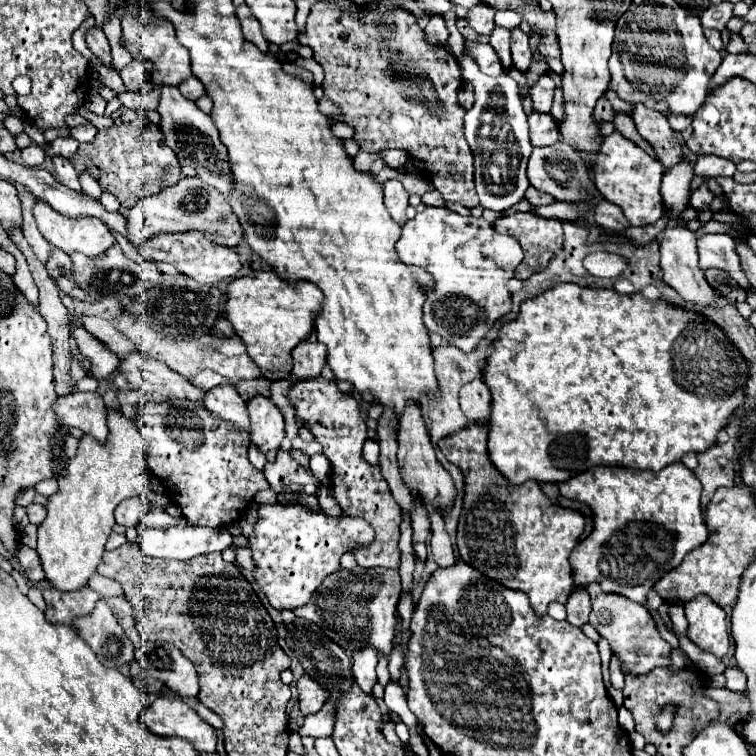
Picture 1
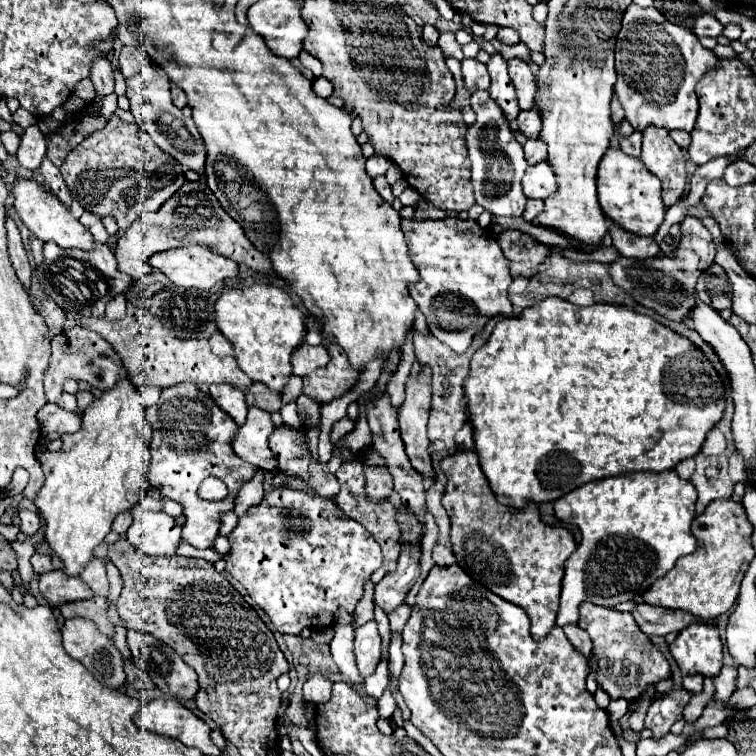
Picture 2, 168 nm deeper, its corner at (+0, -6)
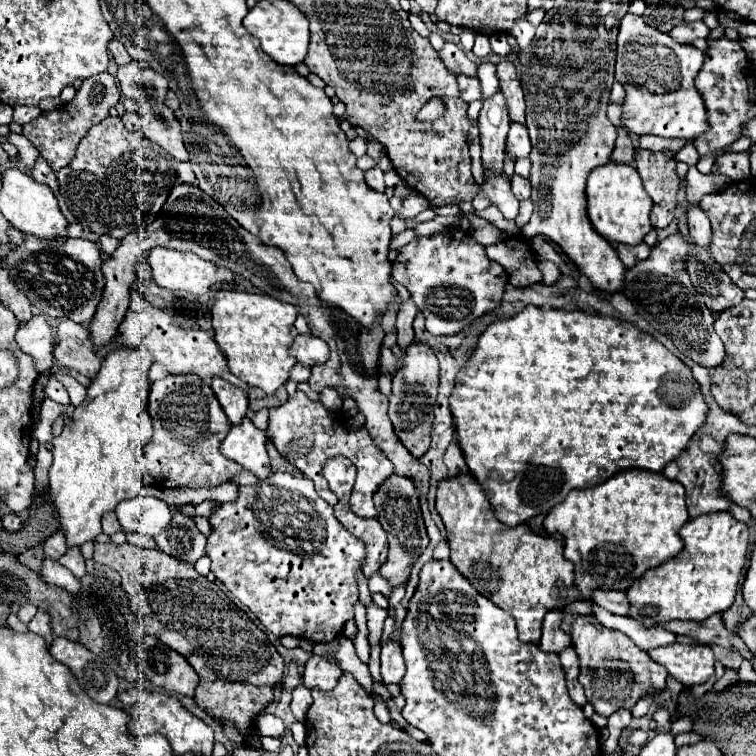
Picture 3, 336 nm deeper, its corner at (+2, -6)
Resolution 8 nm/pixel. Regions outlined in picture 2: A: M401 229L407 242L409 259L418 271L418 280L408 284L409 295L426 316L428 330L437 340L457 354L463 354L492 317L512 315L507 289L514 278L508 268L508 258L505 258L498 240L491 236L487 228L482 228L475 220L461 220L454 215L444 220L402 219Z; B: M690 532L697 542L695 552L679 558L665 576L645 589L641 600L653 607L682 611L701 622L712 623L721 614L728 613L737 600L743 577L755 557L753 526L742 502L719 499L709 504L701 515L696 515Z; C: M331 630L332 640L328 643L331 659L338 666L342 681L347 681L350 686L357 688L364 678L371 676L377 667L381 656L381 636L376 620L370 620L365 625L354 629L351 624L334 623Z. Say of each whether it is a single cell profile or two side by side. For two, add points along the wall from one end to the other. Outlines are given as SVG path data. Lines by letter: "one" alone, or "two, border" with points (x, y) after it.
A: one
B: one
C: two, border (355, 629), (353, 638), (355, 665), (363, 678)

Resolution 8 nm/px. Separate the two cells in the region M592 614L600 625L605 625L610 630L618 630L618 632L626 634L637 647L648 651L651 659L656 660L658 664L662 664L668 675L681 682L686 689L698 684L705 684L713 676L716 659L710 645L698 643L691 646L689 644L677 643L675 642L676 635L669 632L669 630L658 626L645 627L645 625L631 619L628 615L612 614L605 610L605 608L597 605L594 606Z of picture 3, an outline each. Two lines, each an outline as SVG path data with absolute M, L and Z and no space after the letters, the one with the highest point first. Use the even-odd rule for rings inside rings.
M594 606L592 614L600 625L605 625L610 630L618 630L629 636L630 640L645 651L659 646L675 643L675 634L661 627L645 627L628 615L616 615L605 608Z
M675 642L648 650L648 654L658 664L662 664L668 675L681 682L686 689L698 684L705 684L714 674L716 659L710 645L698 643L691 646Z

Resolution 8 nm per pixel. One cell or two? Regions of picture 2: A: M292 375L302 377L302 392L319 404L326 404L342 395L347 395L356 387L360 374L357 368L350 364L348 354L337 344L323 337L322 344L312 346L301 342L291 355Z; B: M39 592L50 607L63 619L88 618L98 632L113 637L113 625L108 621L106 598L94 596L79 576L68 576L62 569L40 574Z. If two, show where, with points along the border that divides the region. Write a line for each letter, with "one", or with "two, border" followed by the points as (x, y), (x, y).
A: two, border (322, 344), (329, 355), (328, 362), (302, 377)
B: two, border (94, 596), (61, 603), (56, 609)

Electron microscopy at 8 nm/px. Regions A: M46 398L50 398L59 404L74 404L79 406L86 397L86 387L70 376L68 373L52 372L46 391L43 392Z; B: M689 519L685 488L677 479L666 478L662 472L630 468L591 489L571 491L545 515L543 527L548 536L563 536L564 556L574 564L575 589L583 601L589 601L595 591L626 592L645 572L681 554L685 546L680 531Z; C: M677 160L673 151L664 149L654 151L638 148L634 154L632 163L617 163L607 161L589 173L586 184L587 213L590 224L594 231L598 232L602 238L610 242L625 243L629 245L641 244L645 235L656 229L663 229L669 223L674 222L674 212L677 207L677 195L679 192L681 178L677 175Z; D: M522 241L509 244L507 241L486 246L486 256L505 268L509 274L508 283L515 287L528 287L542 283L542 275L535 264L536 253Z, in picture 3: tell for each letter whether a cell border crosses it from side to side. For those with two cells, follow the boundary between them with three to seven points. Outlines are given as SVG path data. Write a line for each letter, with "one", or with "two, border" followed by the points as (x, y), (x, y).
A: two, border (51, 375), (65, 388), (70, 402)
B: one
C: two, border (632, 163), (639, 174), (645, 193), (653, 202), (649, 212), (649, 222), (653, 227)
D: one

